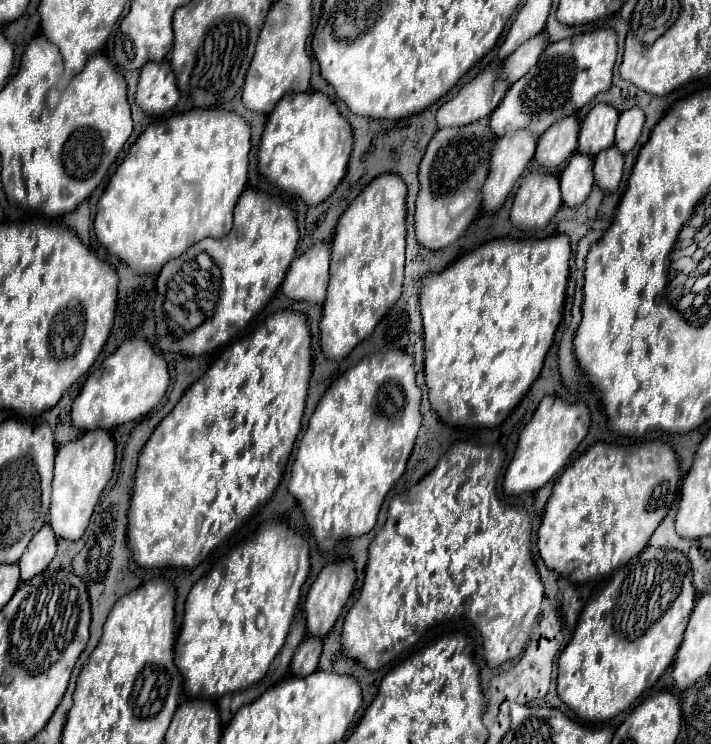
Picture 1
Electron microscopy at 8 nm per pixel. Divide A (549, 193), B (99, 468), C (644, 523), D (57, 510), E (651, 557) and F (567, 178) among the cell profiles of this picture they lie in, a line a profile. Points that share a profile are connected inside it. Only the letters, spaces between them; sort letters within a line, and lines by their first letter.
A
B D
C
E
F

